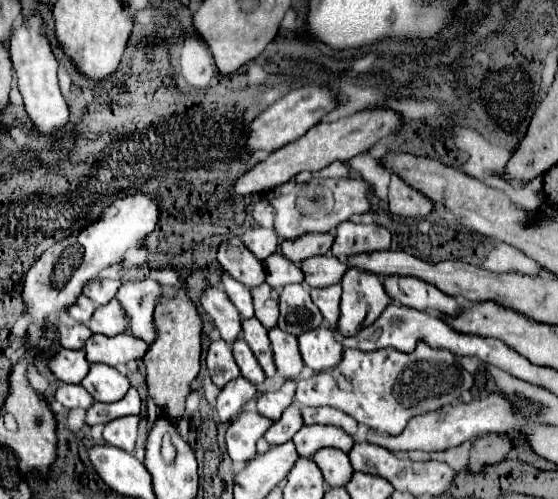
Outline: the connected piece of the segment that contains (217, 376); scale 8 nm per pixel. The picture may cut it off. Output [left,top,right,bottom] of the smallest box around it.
[206,340,238,388]

